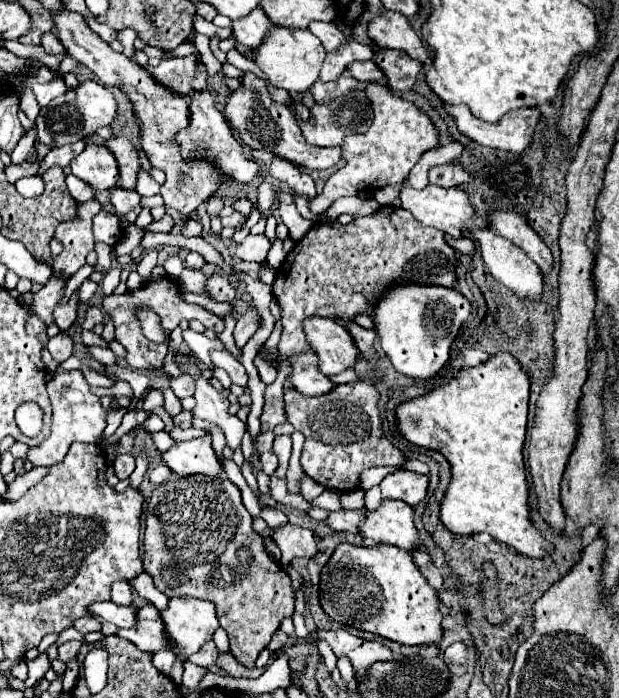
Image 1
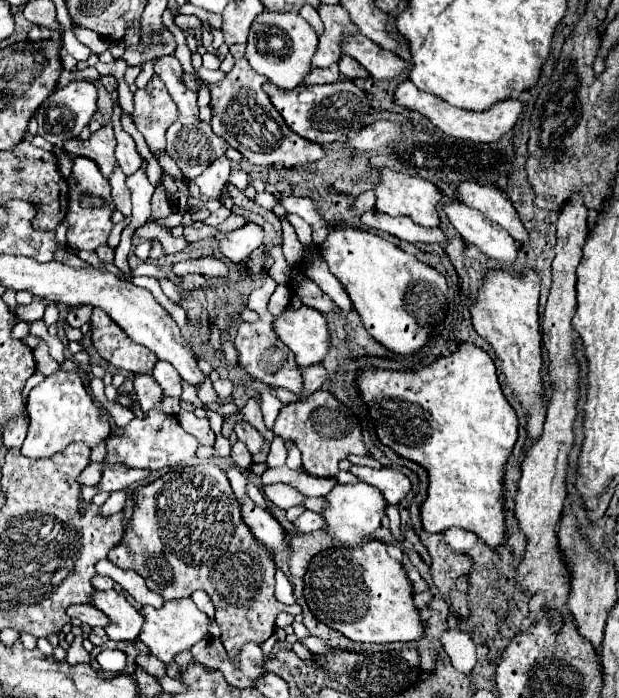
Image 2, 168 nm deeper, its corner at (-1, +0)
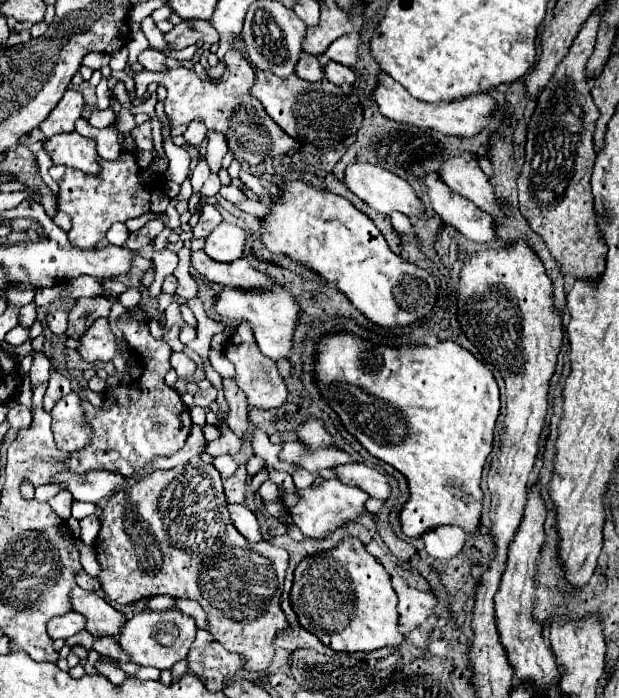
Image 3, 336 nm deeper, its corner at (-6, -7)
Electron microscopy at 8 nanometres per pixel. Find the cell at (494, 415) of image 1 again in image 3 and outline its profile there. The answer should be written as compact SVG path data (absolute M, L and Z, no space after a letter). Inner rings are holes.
M333 333L327 335L319 341L319 355L317 355L317 365L315 365L315 375L319 381L319 389L323 393L323 397L331 403L331 407L337 411L337 415L341 417L345 429L349 433L353 433L361 445L375 457L379 457L381 461L393 465L397 471L401 471L407 481L409 481L409 491L411 497L405 503L403 511L401 511L401 529L407 537L421 537L423 533L441 527L441 525L455 525L461 527L465 533L469 535L479 535L481 529L481 509L483 509L483 491L481 491L481 473L487 461L487 455L493 451L493 433L495 433L495 421L499 417L499 387L497 381L491 373L491 369L487 365L483 365L473 353L469 353L467 349L463 349L461 345L453 343L453 341L439 341L437 347L429 347L429 345L419 345L419 347L401 347L401 349L391 349L391 347L373 347L365 351L365 341L347 333Z

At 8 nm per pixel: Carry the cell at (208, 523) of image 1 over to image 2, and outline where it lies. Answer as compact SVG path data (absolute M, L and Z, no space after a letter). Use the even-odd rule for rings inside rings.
M216 464L184 466L136 488L134 508L126 522L124 538L108 552L108 558L122 570L138 572L146 580L148 588L162 594L164 600L178 600L190 596L194 590L204 590L212 598L216 622L222 630L220 640L230 656L236 656L246 642L262 644L266 638L270 638L278 612L302 612L300 606L286 606L274 598L274 554L254 540L242 522L230 482Z

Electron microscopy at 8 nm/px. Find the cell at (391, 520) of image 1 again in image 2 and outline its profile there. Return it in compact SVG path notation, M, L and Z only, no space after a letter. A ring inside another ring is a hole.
M336 484L326 496L326 508L322 510L322 516L326 520L326 532L330 538L338 540L344 546L358 546L364 544L372 532L382 524L382 516L386 510L386 500L378 492L378 488L370 484Z

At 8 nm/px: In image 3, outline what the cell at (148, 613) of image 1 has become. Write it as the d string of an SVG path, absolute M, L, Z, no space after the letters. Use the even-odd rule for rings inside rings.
M75 587L71 591L71 605L77 613L83 613L87 617L85 629L95 637L117 637L121 633L121 627L127 623L127 617L111 607L107 599L81 587Z

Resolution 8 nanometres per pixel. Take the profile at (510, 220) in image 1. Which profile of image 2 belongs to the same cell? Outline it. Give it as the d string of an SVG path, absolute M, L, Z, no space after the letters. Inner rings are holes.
M458 182L456 192L464 204L484 212L490 220L504 226L516 242L528 240L528 230L522 226L518 212L498 188L480 182Z

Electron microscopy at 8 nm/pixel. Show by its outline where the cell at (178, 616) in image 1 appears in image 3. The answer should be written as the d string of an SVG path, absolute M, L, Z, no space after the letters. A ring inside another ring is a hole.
M177 607L167 611L141 611L123 625L119 643L133 657L135 663L157 669L171 669L177 661L187 657L191 643L195 641L195 633L197 633L195 619L179 611Z

